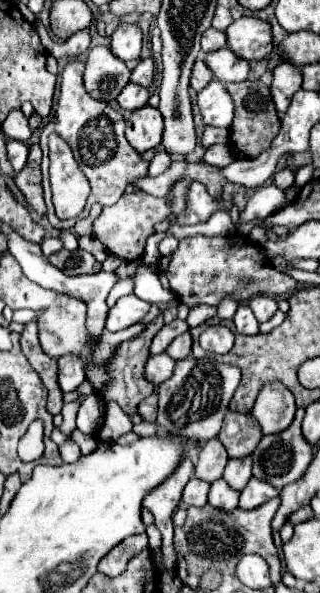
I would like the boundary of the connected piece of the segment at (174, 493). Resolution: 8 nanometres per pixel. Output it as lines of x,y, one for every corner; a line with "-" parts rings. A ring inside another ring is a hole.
185,458
181,464
183,466
179,466
179,470
175,470
175,474
171,474
171,478
167,478
167,482
157,486
157,490
153,490
143,500
143,508
147,508
153,514
155,526
159,528
159,532
163,536
163,564
169,572
173,572
173,568
175,568
173,522
171,520
173,520
173,512
177,510
177,506
181,502
183,488
189,482
191,472
193,472
193,462
189,458

